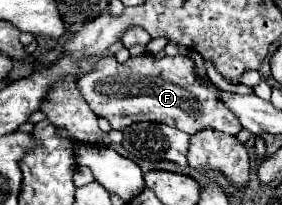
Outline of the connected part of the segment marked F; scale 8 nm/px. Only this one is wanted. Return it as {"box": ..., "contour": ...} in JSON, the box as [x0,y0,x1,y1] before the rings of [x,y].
{"box":[77,54,241,136],"contour":[[[143,54],[129,58],[125,64],[119,64],[115,56],[107,56],[105,64],[99,62],[93,72],[77,80],[77,88],[89,108],[97,116],[107,118],[115,130],[125,130],[129,124],[143,120],[169,124],[187,134],[215,128],[235,136],[241,130],[235,114],[217,100],[213,84],[201,82],[193,62],[185,56],[163,56],[155,60],[151,54]]]}

